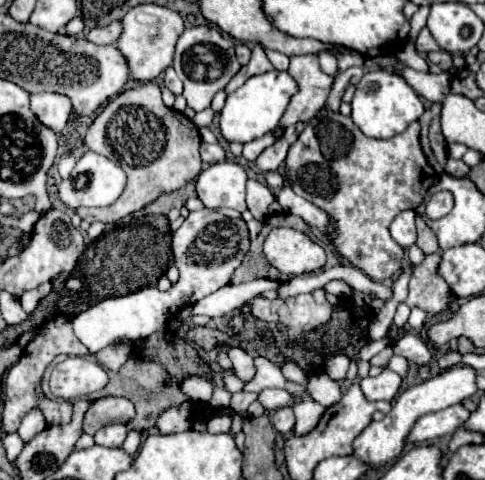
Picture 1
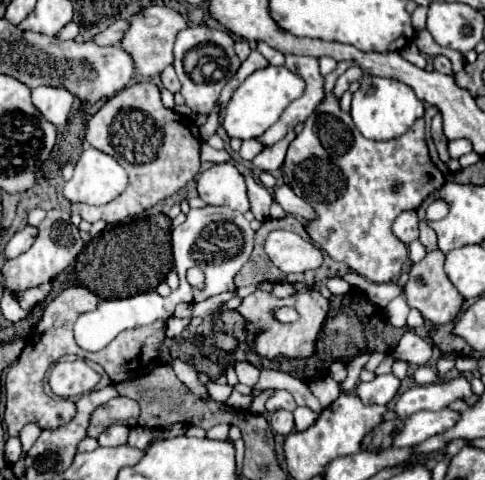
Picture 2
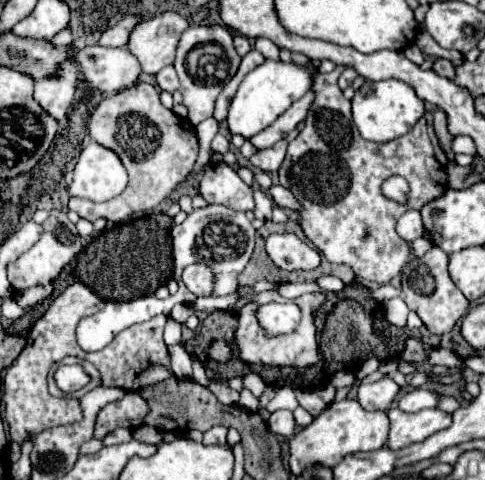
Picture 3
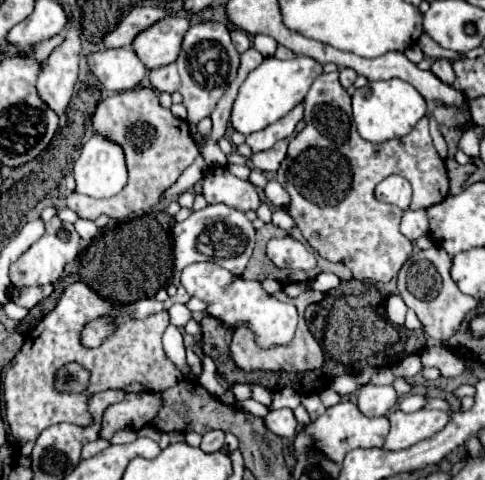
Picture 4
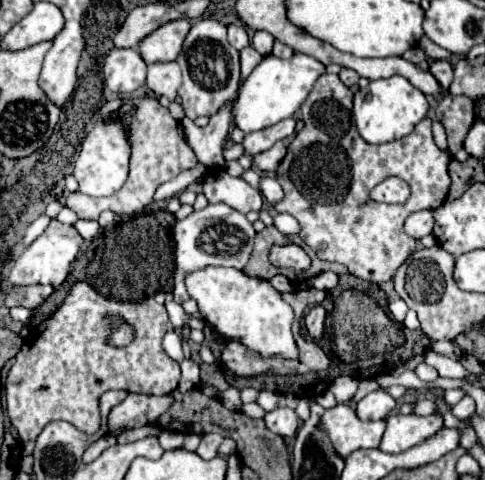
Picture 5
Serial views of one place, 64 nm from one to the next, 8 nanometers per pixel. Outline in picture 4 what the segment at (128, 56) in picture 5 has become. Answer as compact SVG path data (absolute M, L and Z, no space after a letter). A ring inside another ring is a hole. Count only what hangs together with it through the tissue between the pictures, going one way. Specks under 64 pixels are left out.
M130 46L90 52L86 60L92 76L98 78L100 84L110 92L132 90L146 76L144 64L136 56L136 52L132 52Z

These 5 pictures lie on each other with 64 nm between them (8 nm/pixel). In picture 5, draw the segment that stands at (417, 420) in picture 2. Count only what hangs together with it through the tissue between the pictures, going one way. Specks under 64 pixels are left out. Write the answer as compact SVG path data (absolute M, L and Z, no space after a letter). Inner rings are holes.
M434 412L430 416L418 416L418 414L390 414L386 418L386 432L380 444L380 450L390 452L390 454L398 454L404 452L420 442L424 442L428 436L436 434L442 426L442 414Z

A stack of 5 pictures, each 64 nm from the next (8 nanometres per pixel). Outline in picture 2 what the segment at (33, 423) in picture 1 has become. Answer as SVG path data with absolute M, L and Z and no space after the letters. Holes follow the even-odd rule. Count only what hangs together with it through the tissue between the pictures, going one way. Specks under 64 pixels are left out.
M26 424L20 432L20 440L22 440L22 446L24 446L24 452L34 444L34 440L40 436L42 428L38 424Z

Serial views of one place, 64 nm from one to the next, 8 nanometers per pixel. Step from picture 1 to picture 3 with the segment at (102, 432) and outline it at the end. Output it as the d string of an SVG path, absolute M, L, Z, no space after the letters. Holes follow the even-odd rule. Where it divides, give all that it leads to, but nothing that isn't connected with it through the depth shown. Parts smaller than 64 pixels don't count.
M116 428L112 430L102 442L104 446L112 446L112 444L122 444L122 442L130 442L132 440L132 434L128 428Z

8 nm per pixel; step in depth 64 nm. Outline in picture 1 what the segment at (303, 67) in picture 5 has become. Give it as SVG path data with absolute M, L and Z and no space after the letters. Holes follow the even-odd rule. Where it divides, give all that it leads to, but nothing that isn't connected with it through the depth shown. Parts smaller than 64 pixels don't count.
M266 72L260 76L252 76L238 90L230 92L226 104L220 112L220 132L228 142L252 142L262 138L266 132L274 130L288 108L290 96L296 92L296 82L288 76L288 72Z

